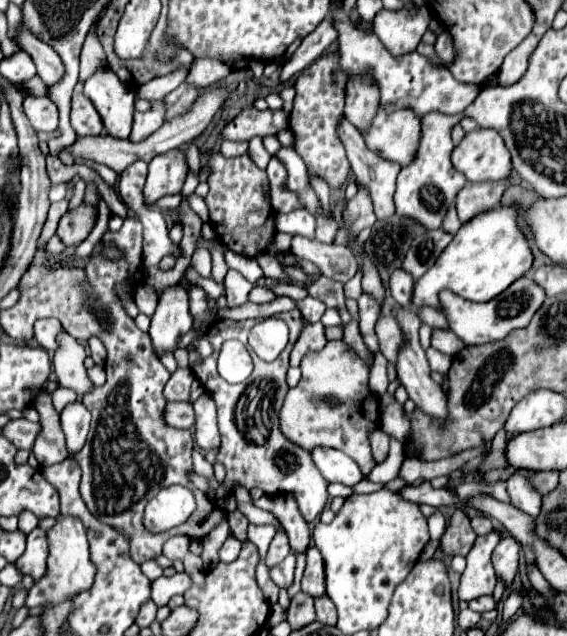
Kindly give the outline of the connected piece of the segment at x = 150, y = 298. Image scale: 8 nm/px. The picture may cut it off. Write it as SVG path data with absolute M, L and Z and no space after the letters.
M141 283L137 287L137 293L135 293L135 303L137 303L137 307L139 307L141 313L145 313L147 317L151 317L153 311L155 311L155 307L157 307L157 293L155 293L155 289L149 287L149 285L145 285L145 283Z

